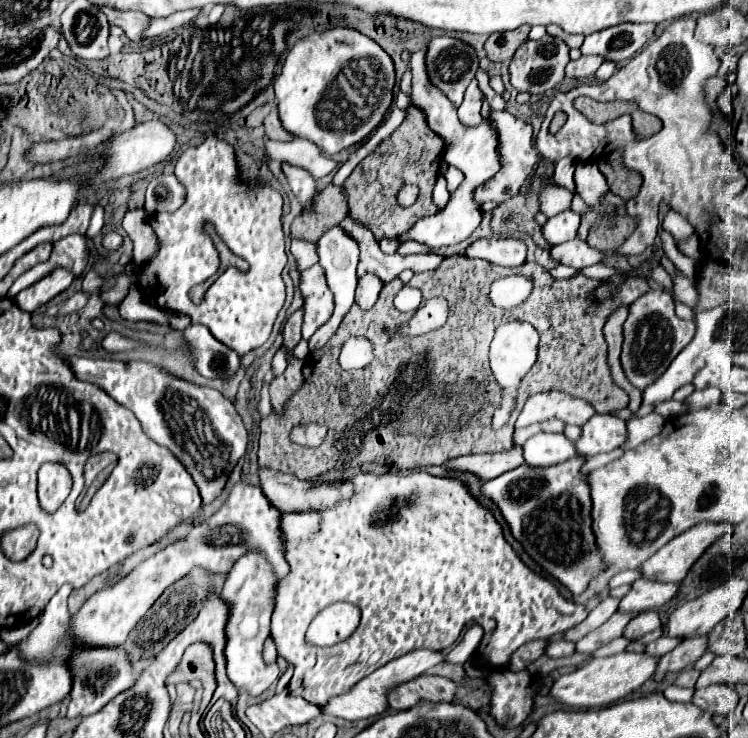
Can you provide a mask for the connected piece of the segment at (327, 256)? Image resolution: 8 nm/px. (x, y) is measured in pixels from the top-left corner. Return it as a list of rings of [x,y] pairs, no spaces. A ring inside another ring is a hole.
[[[336,225],[336,227],[332,227],[326,235],[322,235],[316,245],[318,245],[318,251],[320,251],[320,265],[326,269],[328,287],[332,289],[334,299],[336,299],[336,307],[334,307],[332,317],[329,321],[320,327],[308,341],[311,352],[322,348],[335,334],[344,315],[348,313],[348,309],[350,309],[352,303],[354,303],[354,289],[356,289],[356,283],[358,283],[358,277],[356,277],[358,247],[356,247],[356,241],[354,241],[354,239],[350,239],[350,237],[348,237],[344,231],[340,231],[340,227]]]

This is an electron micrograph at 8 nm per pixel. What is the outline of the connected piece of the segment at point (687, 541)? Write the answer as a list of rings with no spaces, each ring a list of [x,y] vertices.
[[[698,523],[666,543],[654,553],[640,569],[648,579],[664,579],[666,583],[680,583],[690,567],[702,557],[702,553],[722,535],[732,533],[730,523]]]

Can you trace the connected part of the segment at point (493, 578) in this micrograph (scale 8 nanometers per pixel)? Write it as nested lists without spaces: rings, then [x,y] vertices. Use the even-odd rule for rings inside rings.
[[[412,471],[408,475],[398,475],[398,473],[384,473],[384,475],[376,475],[376,473],[358,473],[358,475],[352,475],[348,479],[352,485],[354,485],[354,493],[352,497],[344,499],[344,501],[338,501],[334,503],[332,507],[326,507],[326,509],[312,509],[312,511],[300,511],[300,513],[282,513],[280,515],[280,539],[282,539],[282,551],[284,551],[284,557],[290,565],[290,571],[286,577],[280,579],[278,583],[278,595],[275,599],[275,607],[272,615],[272,624],[270,626],[270,637],[273,639],[278,656],[284,657],[292,667],[294,667],[294,675],[288,683],[288,691],[292,695],[300,695],[302,699],[306,699],[308,703],[312,705],[318,705],[318,707],[324,707],[332,697],[340,695],[340,693],[346,693],[348,689],[352,689],[360,679],[364,679],[366,675],[370,675],[372,671],[376,671],[378,667],[386,665],[388,661],[396,659],[396,657],[402,657],[406,655],[408,651],[416,651],[416,649],[432,649],[432,651],[442,651],[450,645],[454,645],[454,641],[458,639],[460,635],[460,629],[468,623],[468,621],[474,621],[478,623],[482,629],[484,629],[484,639],[480,643],[480,661],[484,663],[486,669],[504,669],[508,663],[510,663],[510,657],[512,653],[528,643],[528,641],[534,641],[534,639],[546,639],[546,637],[552,637],[556,633],[564,633],[572,627],[576,627],[578,623],[582,623],[586,617],[588,617],[588,611],[584,605],[576,605],[574,601],[566,599],[552,581],[540,577],[538,573],[534,573],[530,567],[524,565],[524,561],[516,555],[516,551],[508,545],[508,541],[504,539],[504,533],[502,533],[502,527],[500,523],[494,519],[492,511],[486,509],[484,505],[478,503],[476,497],[472,497],[472,493],[468,491],[468,487],[458,481],[458,479],[450,479],[450,477],[434,477],[434,475],[428,475],[424,471]],[[336,601],[348,601],[348,603],[354,603],[362,609],[362,621],[360,621],[360,627],[354,631],[354,635],[350,639],[346,639],[344,643],[338,643],[338,645],[332,645],[332,647],[316,647],[316,645],[310,645],[306,641],[306,629],[308,625],[312,623],[312,619],[324,609],[328,607],[330,603],[336,603]]]

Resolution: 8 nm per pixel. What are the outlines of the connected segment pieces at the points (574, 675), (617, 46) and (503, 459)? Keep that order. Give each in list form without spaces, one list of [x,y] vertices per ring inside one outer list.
[[[622,651],[606,659],[590,659],[586,665],[554,681],[550,695],[556,697],[560,703],[570,703],[570,707],[574,709],[604,707],[616,703],[618,699],[624,699],[640,685],[644,685],[654,675],[656,665],[658,665],[658,657],[652,657],[648,653],[630,653],[630,651]]]
[[[622,23],[604,31],[592,33],[584,39],[582,55],[602,55],[608,61],[624,61],[636,55],[652,37],[654,23]]]
[[[514,445],[508,451],[490,453],[490,455],[470,455],[470,457],[458,457],[454,461],[448,461],[448,469],[460,469],[460,471],[472,471],[482,481],[488,481],[492,477],[498,477],[510,469],[516,469],[524,463],[522,447]]]

